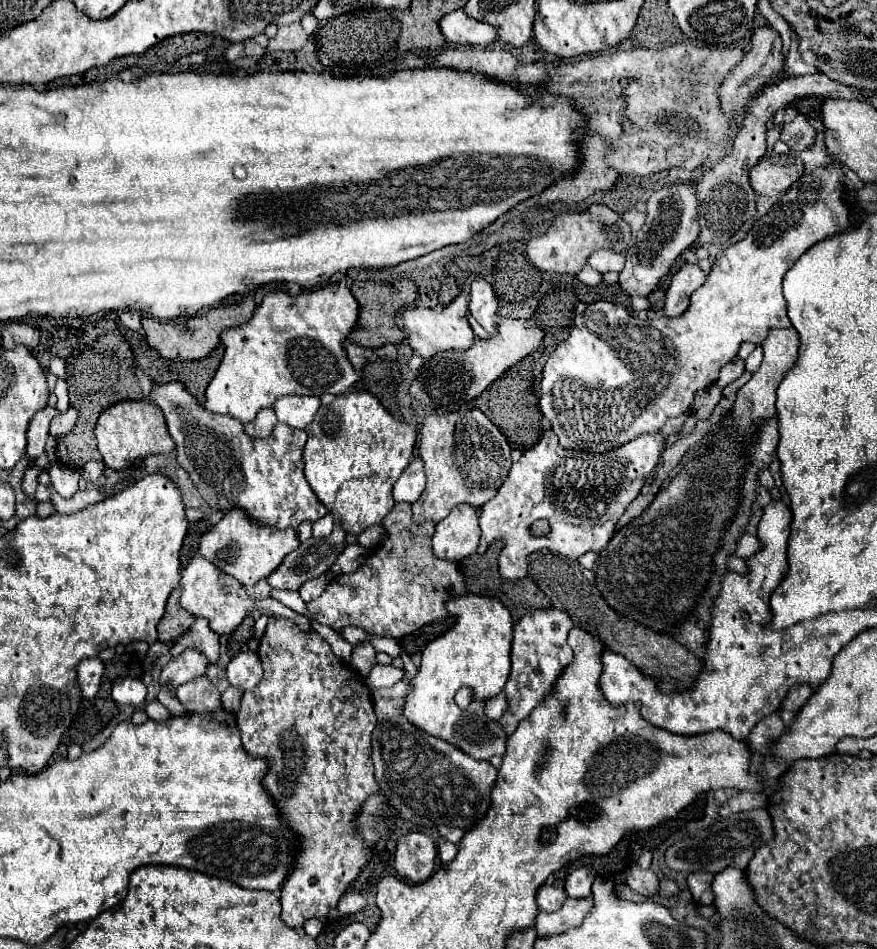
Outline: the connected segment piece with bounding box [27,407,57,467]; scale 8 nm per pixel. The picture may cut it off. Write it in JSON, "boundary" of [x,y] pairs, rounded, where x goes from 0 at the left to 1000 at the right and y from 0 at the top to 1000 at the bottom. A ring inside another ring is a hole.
{"boundary":[[[51,429],[47,431],[33,446],[33,454],[31,454],[31,484],[33,484],[33,492],[40,488],[40,484],[44,484],[51,477],[51,467],[56,460],[56,444],[65,437],[63,429]]]}

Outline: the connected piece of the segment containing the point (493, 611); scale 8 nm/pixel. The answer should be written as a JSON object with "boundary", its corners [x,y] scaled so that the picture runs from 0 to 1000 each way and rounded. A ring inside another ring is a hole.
{"boundary":[[[546,627],[514,629],[507,633],[510,644],[521,648],[521,656],[505,669],[494,673],[480,690],[480,703],[469,718],[466,732],[460,743],[460,756],[485,770],[487,774],[507,779],[517,787],[526,789],[544,802],[555,802],[562,796],[576,793],[578,774],[569,760],[562,758],[526,758],[530,751],[548,756],[553,739],[569,732],[580,713],[580,686],[585,671],[585,652],[576,638],[567,631],[553,631]],[[526,724],[537,724],[542,734],[532,749],[526,749],[517,739],[517,732]]]}

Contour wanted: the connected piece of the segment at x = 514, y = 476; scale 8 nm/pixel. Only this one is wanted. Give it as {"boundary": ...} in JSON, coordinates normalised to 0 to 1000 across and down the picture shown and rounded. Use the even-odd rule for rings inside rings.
{"boundary":[[[628,452],[619,454],[615,465],[605,473],[596,475],[596,482],[583,490],[583,496],[574,507],[569,519],[546,536],[548,570],[544,583],[551,585],[560,576],[560,572],[574,570],[574,579],[569,583],[569,604],[571,610],[585,612],[601,608],[603,597],[601,589],[605,583],[615,579],[628,579],[631,583],[642,585],[647,589],[660,589],[669,581],[685,581],[701,562],[701,553],[713,541],[715,532],[729,522],[738,501],[747,494],[756,473],[758,473],[758,460],[754,458],[754,454],[729,458],[726,463],[719,463],[717,467],[710,467],[708,471],[694,473],[690,477],[642,473],[635,467],[635,458]],[[615,547],[621,547],[626,551],[624,564],[605,562],[605,553]]]}

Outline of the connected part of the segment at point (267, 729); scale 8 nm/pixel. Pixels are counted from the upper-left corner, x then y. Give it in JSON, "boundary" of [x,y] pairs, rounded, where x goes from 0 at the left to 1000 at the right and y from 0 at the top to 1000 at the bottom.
{"boundary":[[[307,650],[307,656],[304,656],[304,663],[302,663],[302,669],[295,673],[295,684],[293,684],[293,690],[300,699],[300,715],[295,718],[295,722],[286,728],[279,728],[277,734],[275,734],[275,747],[270,751],[270,764],[273,764],[273,770],[275,770],[275,781],[277,781],[277,787],[279,791],[286,796],[286,798],[302,798],[309,802],[309,810],[307,815],[302,817],[300,825],[304,829],[304,834],[311,838],[314,842],[314,848],[318,852],[318,857],[323,859],[323,863],[327,865],[327,869],[339,878],[341,882],[341,899],[339,899],[339,905],[336,905],[336,914],[332,918],[332,922],[327,924],[327,930],[323,933],[320,937],[320,964],[323,964],[323,970],[332,977],[343,977],[350,968],[355,966],[361,966],[361,968],[373,968],[373,964],[382,958],[387,945],[396,939],[396,935],[400,933],[400,928],[409,922],[412,914],[416,911],[416,907],[421,905],[423,901],[423,895],[418,895],[416,886],[409,882],[407,878],[407,857],[414,848],[414,844],[418,842],[418,838],[423,836],[430,836],[432,834],[432,827],[428,823],[428,810],[425,810],[425,804],[423,804],[423,772],[428,768],[428,762],[430,762],[430,756],[425,751],[425,739],[423,739],[423,726],[418,724],[418,718],[414,711],[409,711],[403,703],[398,703],[396,699],[391,699],[389,694],[384,694],[375,682],[375,678],[359,665],[343,665],[332,652],[318,652],[318,650]]]}

